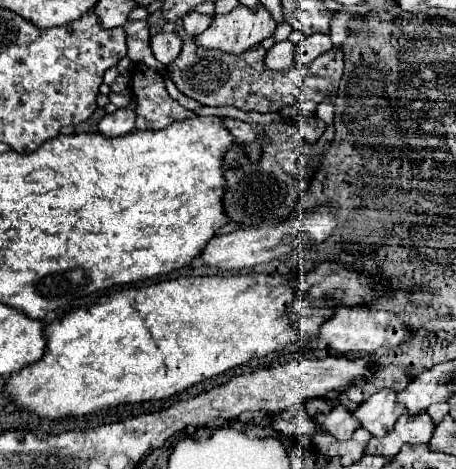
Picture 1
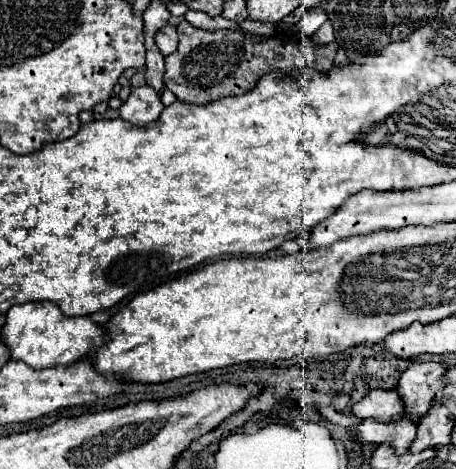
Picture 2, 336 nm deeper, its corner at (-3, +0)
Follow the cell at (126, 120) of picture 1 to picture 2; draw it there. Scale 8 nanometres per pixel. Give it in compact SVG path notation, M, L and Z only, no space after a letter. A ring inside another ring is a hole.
M150 86L134 88L128 96L128 100L120 106L120 118L134 124L134 126L146 126L154 122L164 110L164 104L160 102L158 94Z

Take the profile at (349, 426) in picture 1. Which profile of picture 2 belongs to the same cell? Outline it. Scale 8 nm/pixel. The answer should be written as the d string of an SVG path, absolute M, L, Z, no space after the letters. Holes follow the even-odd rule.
M370 390L358 404L352 406L358 420L372 418L376 422L392 422L402 418L400 398L394 390Z

